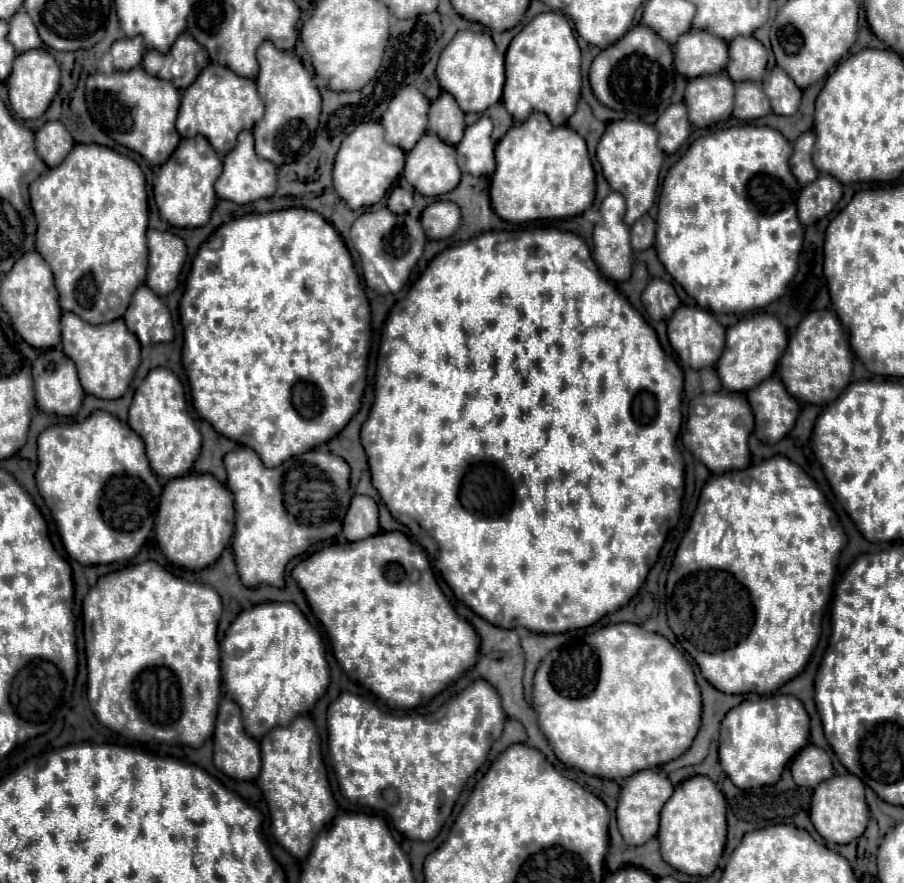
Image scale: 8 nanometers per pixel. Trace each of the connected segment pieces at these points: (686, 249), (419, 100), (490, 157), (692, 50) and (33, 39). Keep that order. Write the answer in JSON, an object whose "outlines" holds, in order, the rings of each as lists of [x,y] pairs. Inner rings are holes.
{"outlines":[[[[739,125],[739,127],[729,127],[715,131],[711,135],[699,137],[687,153],[669,169],[667,177],[663,179],[661,195],[659,195],[659,215],[657,215],[657,241],[655,249],[665,265],[667,273],[687,291],[689,297],[695,299],[699,307],[709,307],[709,313],[721,315],[721,313],[745,313],[753,309],[767,307],[771,301],[779,299],[785,293],[787,283],[795,277],[797,267],[799,267],[799,249],[803,243],[803,225],[797,217],[797,197],[801,191],[801,185],[793,177],[789,169],[789,157],[793,153],[793,145],[777,131],[771,127],[755,127],[755,125]]],[[[403,87],[393,99],[391,99],[391,103],[389,103],[389,107],[387,107],[387,113],[383,115],[383,119],[381,119],[381,125],[383,125],[383,129],[387,131],[385,133],[385,141],[387,143],[391,143],[391,145],[397,145],[399,149],[403,149],[403,151],[409,151],[409,149],[413,149],[413,145],[425,135],[425,131],[427,131],[427,113],[429,113],[429,99],[419,91],[419,89],[415,89],[415,87]]],[[[481,117],[477,123],[473,123],[465,129],[465,137],[457,145],[457,163],[461,165],[463,173],[471,173],[473,177],[493,175],[493,171],[495,171],[495,155],[493,155],[495,143],[491,141],[491,131],[493,131],[493,125],[491,125],[489,117]]],[[[691,29],[679,37],[673,53],[677,73],[691,79],[723,71],[727,61],[727,43],[721,41],[721,37],[713,37],[709,31]]],[[[21,9],[9,21],[9,41],[13,43],[17,53],[25,53],[29,49],[43,47],[43,41],[37,35],[37,29],[31,17]]]]}

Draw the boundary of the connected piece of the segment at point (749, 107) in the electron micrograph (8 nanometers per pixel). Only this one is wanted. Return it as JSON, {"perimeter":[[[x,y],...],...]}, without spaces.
{"perimeter":[[[743,81],[741,85],[737,85],[733,117],[749,121],[749,119],[765,117],[769,111],[771,111],[769,99],[765,97],[765,93],[763,93],[763,89],[761,89],[759,83]]]}

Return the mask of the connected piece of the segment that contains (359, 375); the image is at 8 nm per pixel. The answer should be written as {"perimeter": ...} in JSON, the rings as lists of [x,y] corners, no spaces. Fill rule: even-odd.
{"perimeter":[[[283,209],[271,213],[251,213],[233,219],[219,227],[209,241],[205,241],[191,265],[191,273],[185,283],[185,293],[179,303],[181,323],[185,329],[183,343],[183,367],[191,385],[191,401],[195,411],[213,425],[213,429],[245,447],[257,451],[261,461],[269,467],[277,467],[289,457],[307,453],[309,449],[333,439],[359,411],[367,386],[367,365],[372,341],[371,309],[367,295],[355,273],[353,259],[345,247],[337,229],[311,209]]]}

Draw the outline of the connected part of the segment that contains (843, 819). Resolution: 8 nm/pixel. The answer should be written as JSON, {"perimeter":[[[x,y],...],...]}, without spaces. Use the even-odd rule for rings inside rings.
{"perimeter":[[[849,773],[849,775],[835,775],[829,781],[823,781],[821,785],[817,785],[817,789],[813,791],[813,801],[811,801],[811,821],[817,833],[827,843],[845,845],[861,837],[869,821],[869,807],[865,801],[865,787],[861,779]]]}

